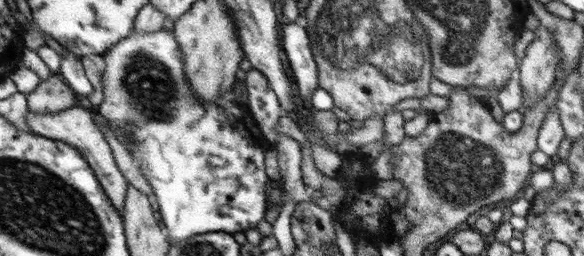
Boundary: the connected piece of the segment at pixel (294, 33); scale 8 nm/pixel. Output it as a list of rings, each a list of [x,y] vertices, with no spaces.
[[[287,22],[283,25],[282,35],[283,49],[286,50],[291,74],[298,86],[299,97],[303,98],[303,106],[309,109],[312,107],[311,95],[319,87],[318,66],[313,59],[309,33],[303,27]]]

